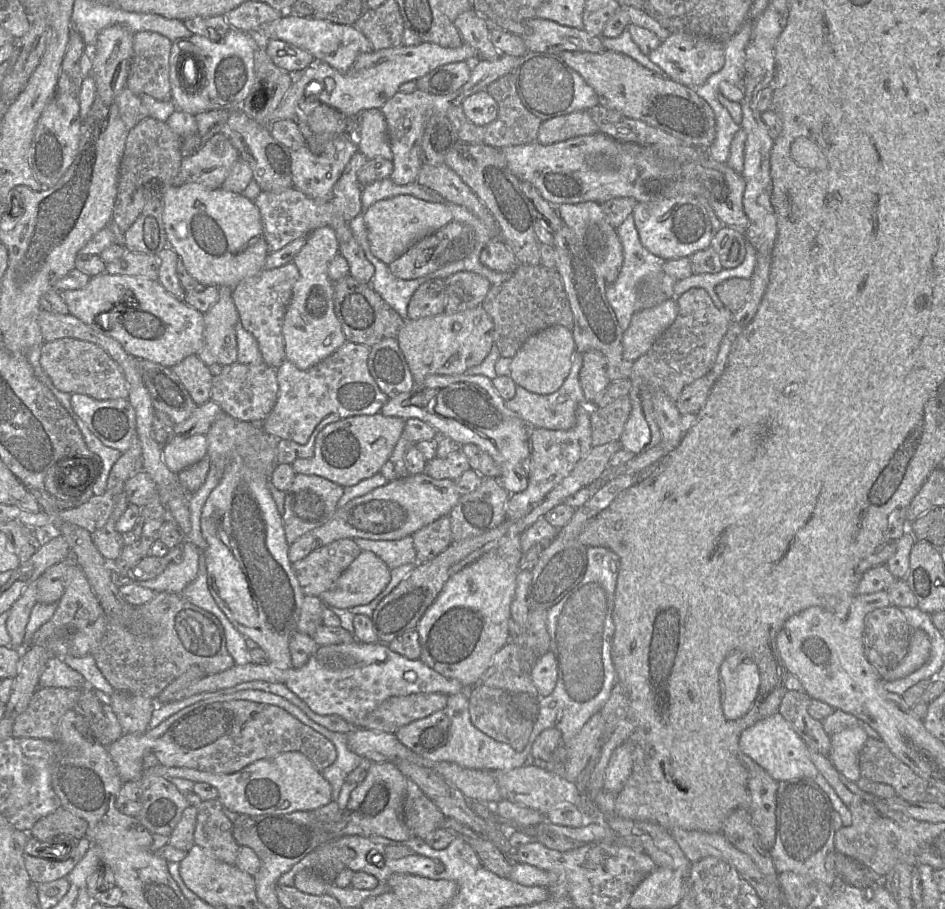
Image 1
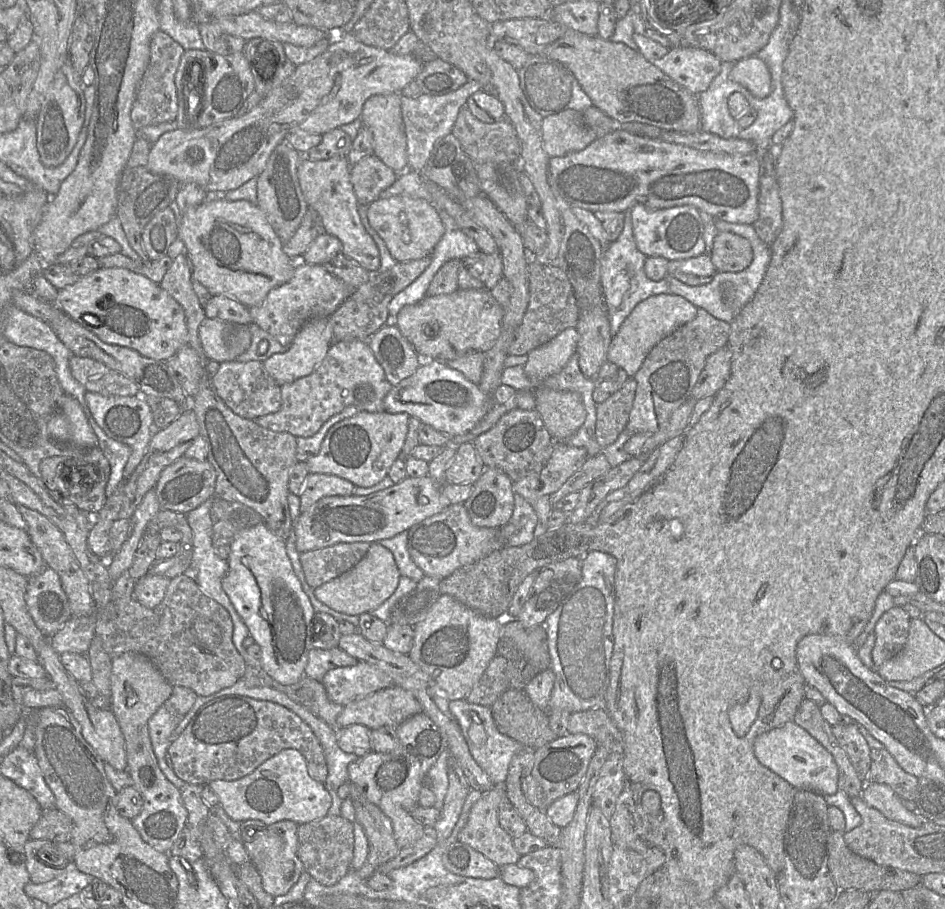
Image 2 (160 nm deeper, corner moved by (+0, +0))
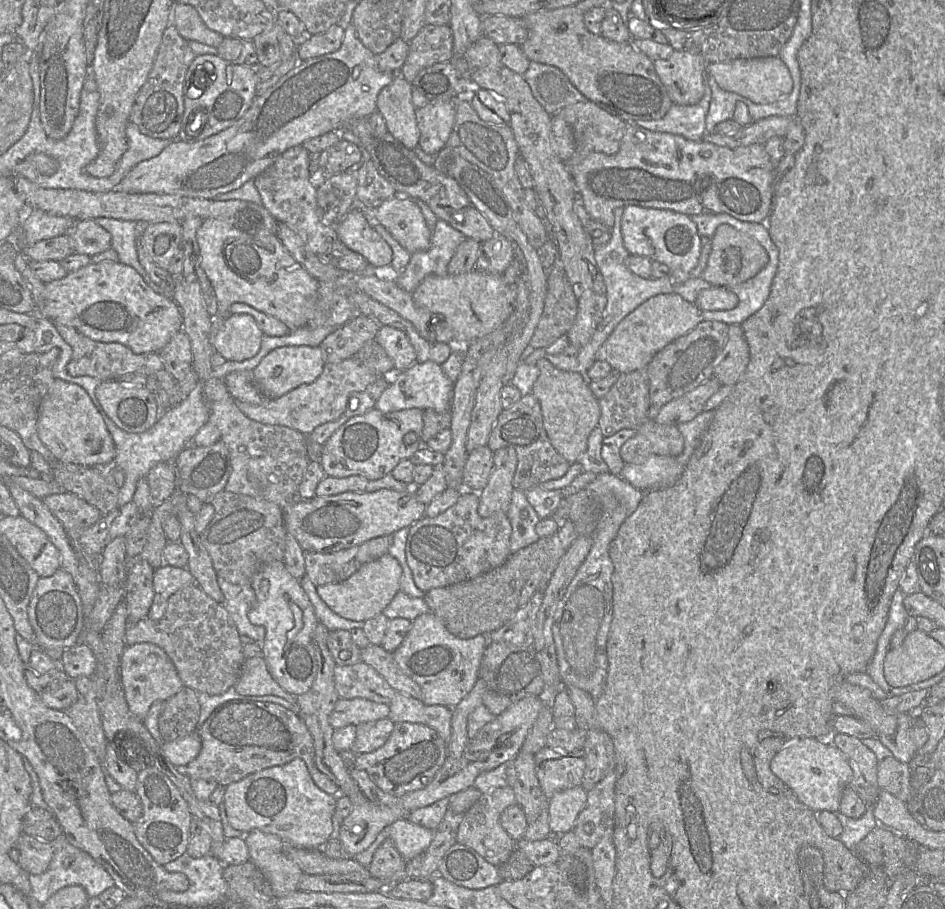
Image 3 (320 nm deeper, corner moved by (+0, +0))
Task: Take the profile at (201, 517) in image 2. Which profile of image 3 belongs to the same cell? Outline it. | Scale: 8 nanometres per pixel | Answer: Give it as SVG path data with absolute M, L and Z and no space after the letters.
M218 577L218 584L224 596L221 605L230 614L240 636L248 636L255 643L261 643L266 630L263 626L252 624L248 617L256 602L256 594L251 584L232 584L222 577Z

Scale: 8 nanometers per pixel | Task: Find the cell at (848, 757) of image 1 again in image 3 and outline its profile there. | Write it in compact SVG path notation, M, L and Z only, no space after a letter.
M830 738L793 739L770 762L772 773L789 787L803 804L815 812L839 811L842 793L850 786L853 776L845 755L829 742Z

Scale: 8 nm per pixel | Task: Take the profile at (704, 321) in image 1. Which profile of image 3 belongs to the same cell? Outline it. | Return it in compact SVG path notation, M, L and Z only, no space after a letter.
M704 320L658 351L646 367L650 406L662 407L713 377L715 365L728 339L728 329L729 325L722 321Z

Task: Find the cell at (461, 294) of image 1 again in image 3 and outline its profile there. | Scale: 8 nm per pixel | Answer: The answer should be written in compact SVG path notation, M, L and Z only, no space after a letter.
M495 234L481 243L475 270L502 275L514 259L514 247L504 236Z

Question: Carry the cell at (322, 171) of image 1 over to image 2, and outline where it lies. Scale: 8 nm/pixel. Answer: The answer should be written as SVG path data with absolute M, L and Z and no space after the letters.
M304 155L298 166L298 179L308 207L320 218L322 231L340 240L342 253L346 257L375 274L381 265L380 253L376 243L361 222L358 211L359 203L351 183L350 169L347 156L312 161Z

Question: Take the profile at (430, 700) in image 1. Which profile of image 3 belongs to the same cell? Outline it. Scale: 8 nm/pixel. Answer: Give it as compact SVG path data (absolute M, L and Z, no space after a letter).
M340 698L334 706L329 722L337 730L348 725L357 726L362 723L388 718L389 713L390 709L386 704L364 698Z

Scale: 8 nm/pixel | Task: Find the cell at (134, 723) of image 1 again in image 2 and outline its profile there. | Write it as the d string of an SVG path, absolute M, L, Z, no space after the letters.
M127 652L112 659L110 709L124 737L126 771L131 777L132 786L143 798L141 812L131 821L146 843L169 854L186 826L188 812L182 802L181 790L165 777L158 765L149 736L148 722L170 697L173 687L143 654Z

